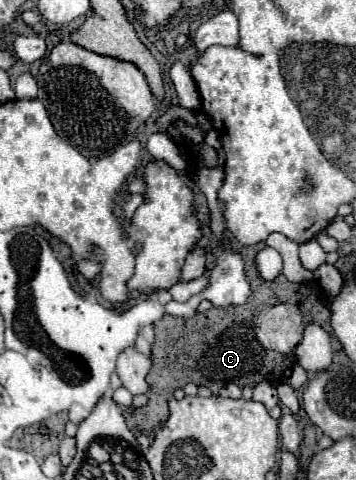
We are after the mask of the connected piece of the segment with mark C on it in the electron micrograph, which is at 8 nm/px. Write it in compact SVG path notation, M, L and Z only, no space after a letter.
M279 277L277 281L253 281L255 295L249 299L249 303L241 307L225 307L225 309L209 309L205 313L195 313L189 319L165 315L155 323L155 343L153 343L153 367L147 375L149 379L149 403L147 407L133 409L131 413L125 413L127 425L135 433L147 433L161 423L167 421L169 409L167 403L173 397L175 389L185 387L187 383L205 385L215 395L219 389L227 383L235 383L237 387L255 387L261 381L267 381L271 385L283 383L285 369L293 367L293 355L283 355L277 351L269 351L261 347L261 343L255 337L255 317L261 313L265 305L283 301L297 303L295 299L297 285L289 283L285 277Z

